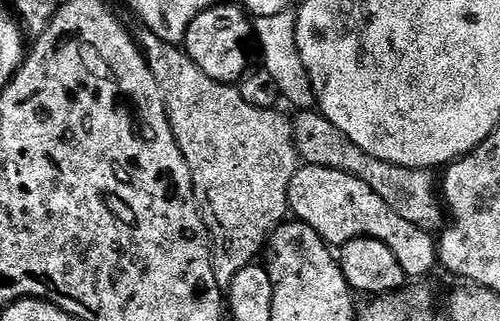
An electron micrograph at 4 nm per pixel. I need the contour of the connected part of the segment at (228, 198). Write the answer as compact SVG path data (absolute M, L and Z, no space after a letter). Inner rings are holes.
M151 30L138 35L137 45L163 94L173 136L189 164L195 196L201 203L203 221L207 223L216 271L224 283L230 284L237 272L252 265L262 250L264 253L269 236L288 217L287 195L291 193L291 181L301 165L292 119L279 114L278 109L262 110L253 108L253 104L245 104L245 100L241 100L241 92L234 85L205 76L186 52L162 42Z

